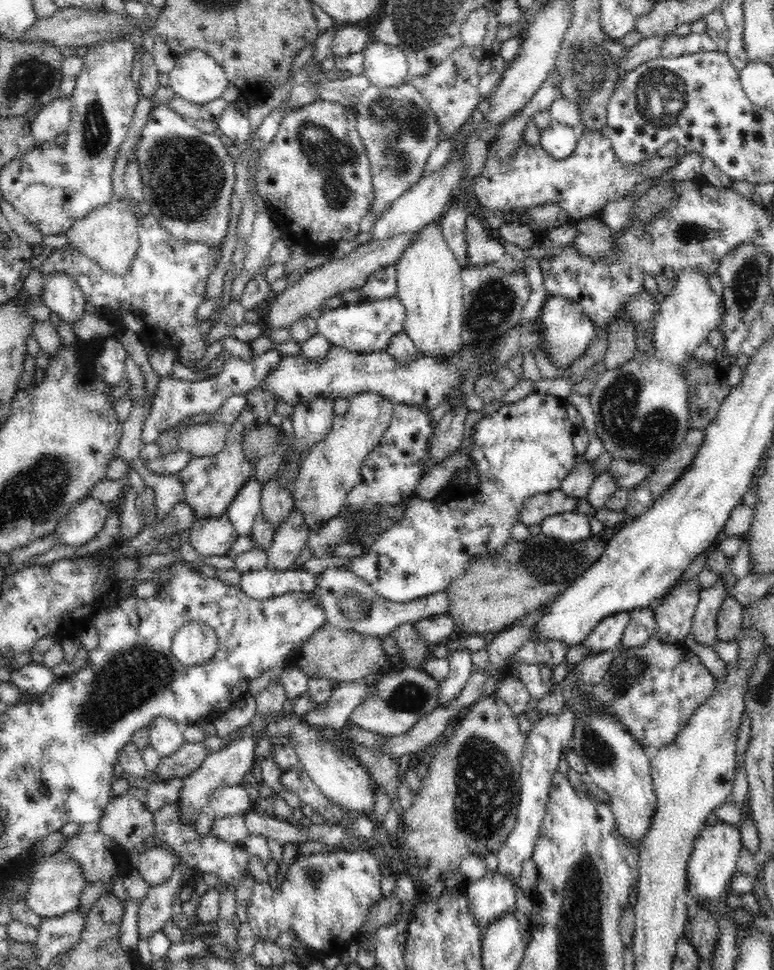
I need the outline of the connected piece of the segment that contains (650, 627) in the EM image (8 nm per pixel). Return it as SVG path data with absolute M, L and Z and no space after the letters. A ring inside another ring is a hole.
M652 608L632 609L621 640L622 648L642 646L651 636L656 635L655 614Z

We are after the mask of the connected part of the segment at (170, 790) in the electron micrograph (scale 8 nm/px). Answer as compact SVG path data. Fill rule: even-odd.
M116 762L114 764L114 777L126 777L128 779L129 787L138 787L146 789L146 802L144 807L154 812L157 808L164 806L166 803L176 802L176 798L180 796L180 790L182 790L182 779L173 778L167 783L156 782L150 777L132 777L128 775Z

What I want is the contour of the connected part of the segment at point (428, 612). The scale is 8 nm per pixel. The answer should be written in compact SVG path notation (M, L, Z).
M324 570L322 574L314 575L318 581L318 596L325 610L326 622L340 630L351 630L368 637L388 637L390 632L408 622L417 623L423 618L447 614L450 604L450 597L445 590L412 602L390 602L382 598L368 581L350 570Z

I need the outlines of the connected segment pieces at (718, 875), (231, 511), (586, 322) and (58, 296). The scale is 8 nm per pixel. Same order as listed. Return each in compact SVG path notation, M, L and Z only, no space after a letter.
M724 821L702 827L687 862L688 895L692 901L701 905L706 900L721 899L737 871L736 860L742 846L741 832L738 827Z
M250 478L244 483L242 490L238 490L228 506L228 519L238 537L246 537L252 533L254 522L261 512L261 492L263 484L257 478Z
M548 296L542 307L542 315L538 317L543 326L543 338L545 338L545 352L547 358L557 368L569 368L572 362L578 360L586 352L587 346L596 336L597 327L583 313L582 307L563 296Z
M68 273L46 276L41 301L51 312L56 312L60 320L72 324L83 317L87 303L80 285Z

